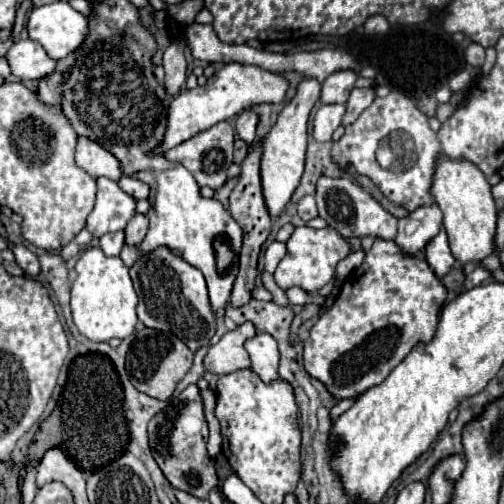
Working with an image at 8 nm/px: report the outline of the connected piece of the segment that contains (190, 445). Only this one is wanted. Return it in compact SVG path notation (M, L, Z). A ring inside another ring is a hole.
M198 385L186 387L178 397L174 397L166 409L152 417L148 423L150 449L160 465L166 479L182 491L196 495L198 499L208 499L212 487L218 485L214 463L206 451L208 443L208 423L204 417L204 401Z

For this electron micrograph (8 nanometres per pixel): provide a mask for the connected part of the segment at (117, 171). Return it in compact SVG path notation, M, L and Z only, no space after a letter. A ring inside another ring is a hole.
M80 137L78 139L78 147L76 147L76 163L88 171L88 175L92 177L108 177L118 181L122 177L122 167L120 161L108 153L108 149L104 149L100 143L96 141L88 141L88 137Z

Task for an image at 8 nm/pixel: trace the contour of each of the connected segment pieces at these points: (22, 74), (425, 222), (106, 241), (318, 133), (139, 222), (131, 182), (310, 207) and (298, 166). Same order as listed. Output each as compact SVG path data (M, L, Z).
M32 39L16 41L6 53L12 75L18 79L42 79L52 69L56 69L56 61L44 53L44 47Z
M436 203L422 205L410 211L398 223L398 237L394 239L406 253L418 253L440 231L442 213Z
M116 231L116 233L106 233L100 237L100 247L106 255L120 255L122 247L124 247L124 231Z
M334 103L334 105L320 105L314 115L314 129L312 135L316 141L330 141L332 133L342 123L342 117L346 113L346 103Z
M138 213L134 219L126 225L126 245L140 245L148 233L148 217Z
M122 177L122 179L118 181L118 185L120 185L126 193L134 195L136 199L146 199L146 197L148 197L148 185L144 185L144 181L140 181L140 179Z
M304 195L304 197L298 201L298 215L300 215L304 221L310 221L310 219L318 217L316 201L314 201L312 195Z
M304 79L298 85L296 95L292 101L282 109L278 115L278 121L270 129L270 133L264 137L262 145L262 161L260 161L260 177L262 179L262 193L268 207L268 213L272 219L280 217L292 199L292 193L296 191L300 177L304 173L304 155L306 155L306 141L308 141L308 117L314 107L314 103L320 99L322 85L316 79Z

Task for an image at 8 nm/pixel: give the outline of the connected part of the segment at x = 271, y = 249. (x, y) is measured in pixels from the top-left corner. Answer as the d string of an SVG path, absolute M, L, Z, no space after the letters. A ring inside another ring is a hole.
M280 241L270 243L268 249L266 249L266 253L264 253L264 269L268 273L274 273L276 267L278 267L278 263L282 261L284 253L286 253L286 245L284 243L280 243Z

